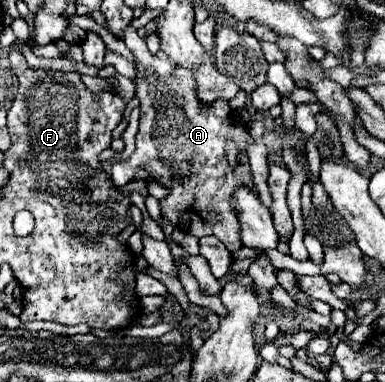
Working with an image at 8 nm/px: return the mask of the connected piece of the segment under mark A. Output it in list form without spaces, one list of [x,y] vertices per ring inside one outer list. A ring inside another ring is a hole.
[[[129,25],[127,29],[123,29],[123,41],[137,59],[135,95],[141,99],[141,119],[135,153],[131,155],[131,159],[117,161],[113,165],[111,178],[114,184],[121,187],[130,182],[139,167],[151,171],[153,177],[157,177],[159,183],[171,191],[169,197],[161,199],[161,211],[165,219],[181,225],[183,231],[199,239],[205,235],[215,235],[231,253],[239,251],[239,223],[231,207],[231,195],[241,185],[255,189],[245,155],[249,141],[245,125],[241,125],[239,117],[223,99],[215,101],[209,111],[203,111],[203,103],[195,97],[193,73],[189,69],[173,65],[167,57],[151,55],[145,39],[137,35],[135,27]],[[225,141],[235,141],[243,149],[241,165],[235,169],[225,157]],[[183,213],[195,213],[191,217],[191,225],[187,223]]]

